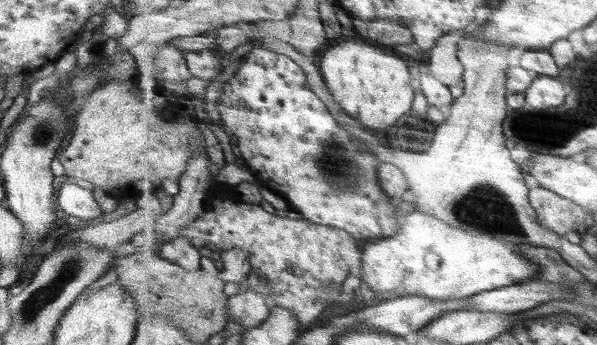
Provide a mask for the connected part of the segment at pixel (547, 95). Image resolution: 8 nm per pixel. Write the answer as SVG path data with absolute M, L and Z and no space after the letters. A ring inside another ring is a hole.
M537 75L532 86L525 92L527 102L534 108L552 108L562 106L568 97L568 86L562 80L550 76Z

